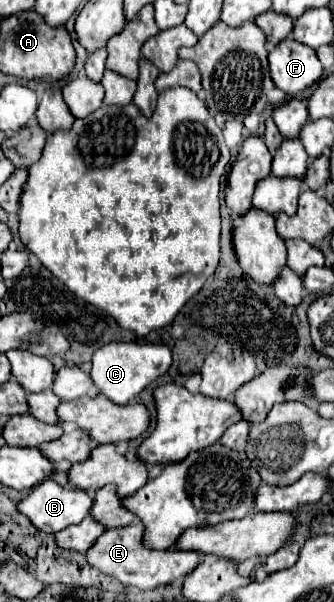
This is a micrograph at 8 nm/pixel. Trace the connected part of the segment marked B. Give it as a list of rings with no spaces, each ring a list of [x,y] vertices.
[[[46,479],[38,483],[28,497],[24,497],[18,505],[18,511],[30,519],[32,525],[46,533],[58,533],[70,525],[80,523],[84,517],[88,517],[88,511],[92,507],[92,497],[86,491],[72,489],[72,487],[60,487],[56,481]]]

